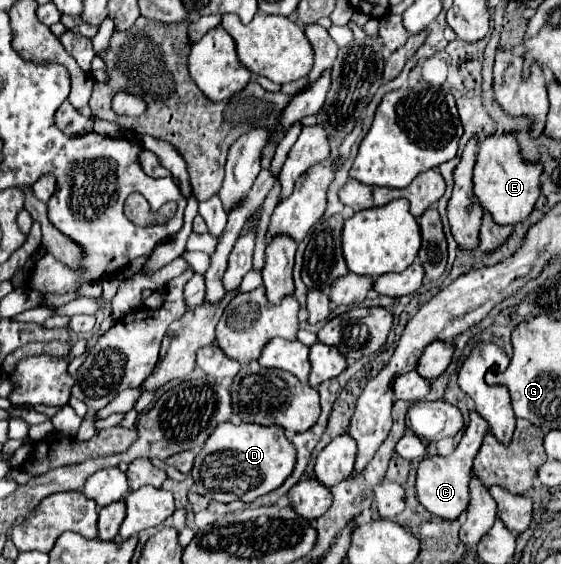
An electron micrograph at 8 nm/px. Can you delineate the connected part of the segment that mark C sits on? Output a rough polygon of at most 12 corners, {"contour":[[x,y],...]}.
{"contour":[[469,410],[453,454],[425,456],[417,498],[435,516],[467,510],[473,458],[489,424]]}

